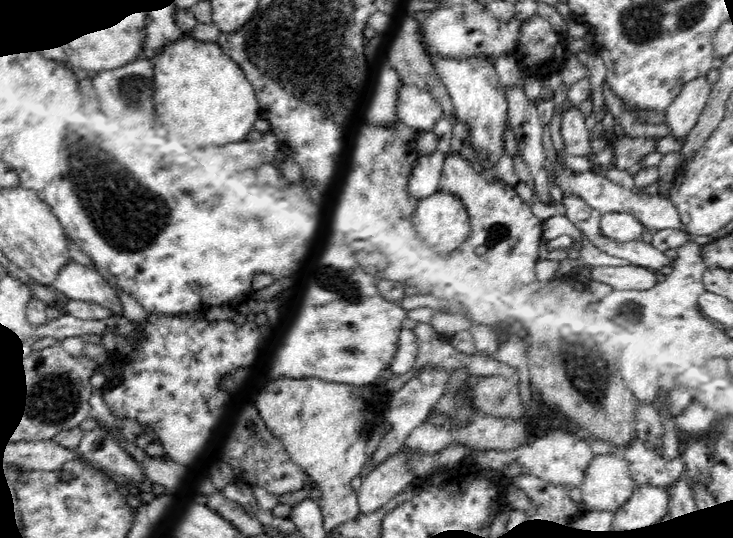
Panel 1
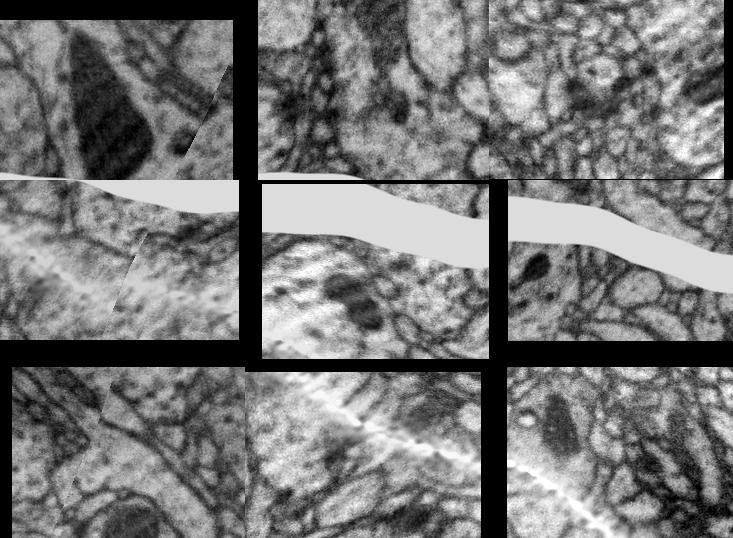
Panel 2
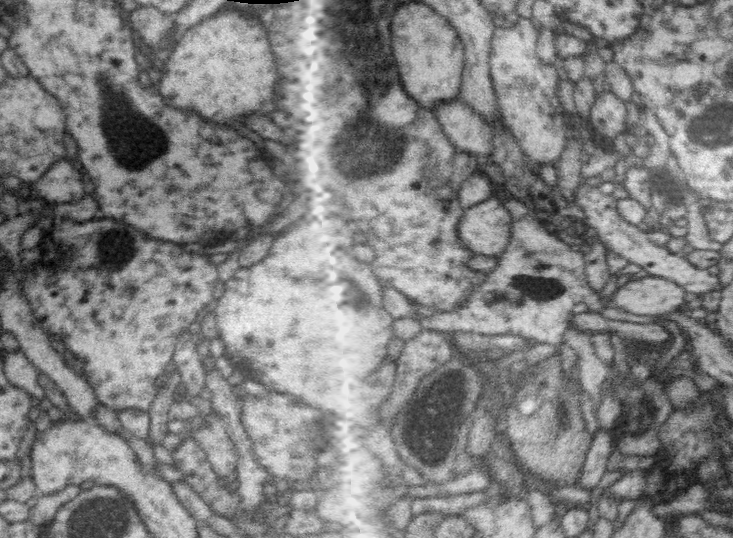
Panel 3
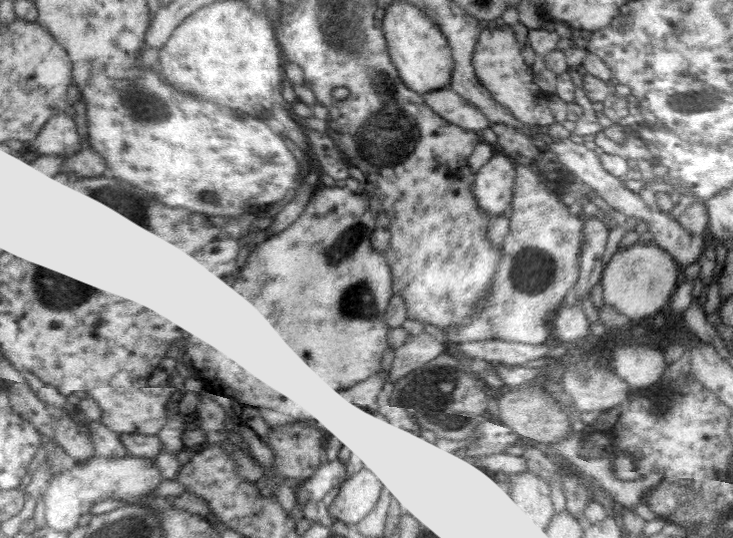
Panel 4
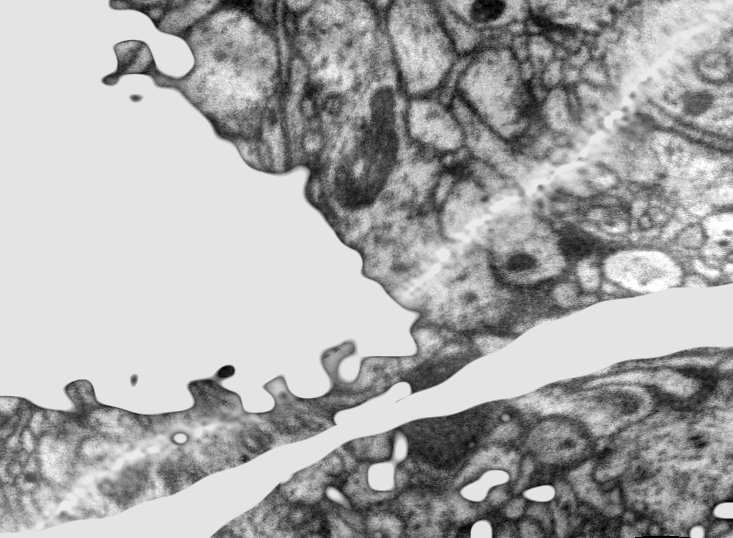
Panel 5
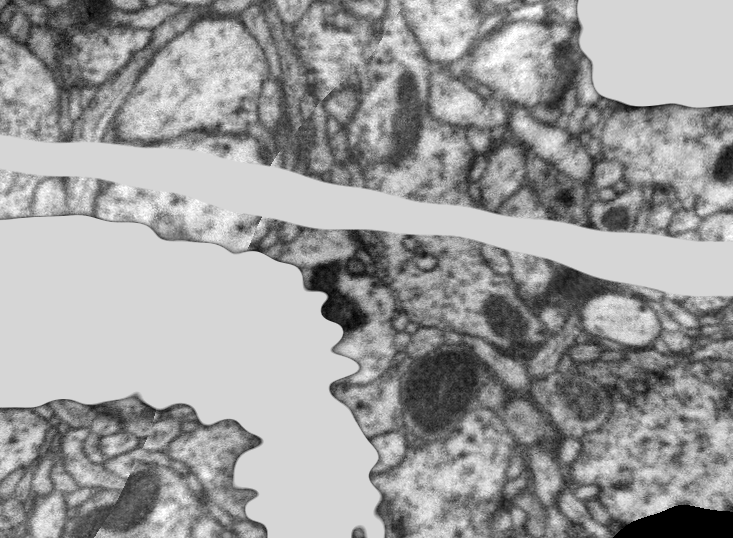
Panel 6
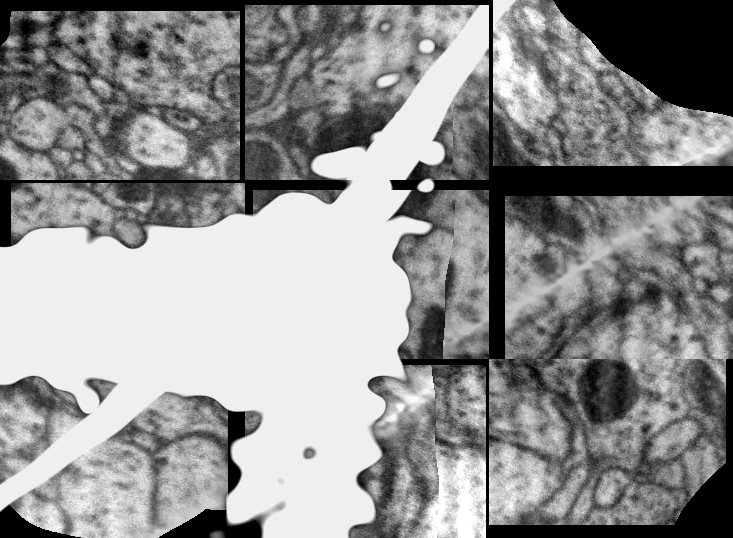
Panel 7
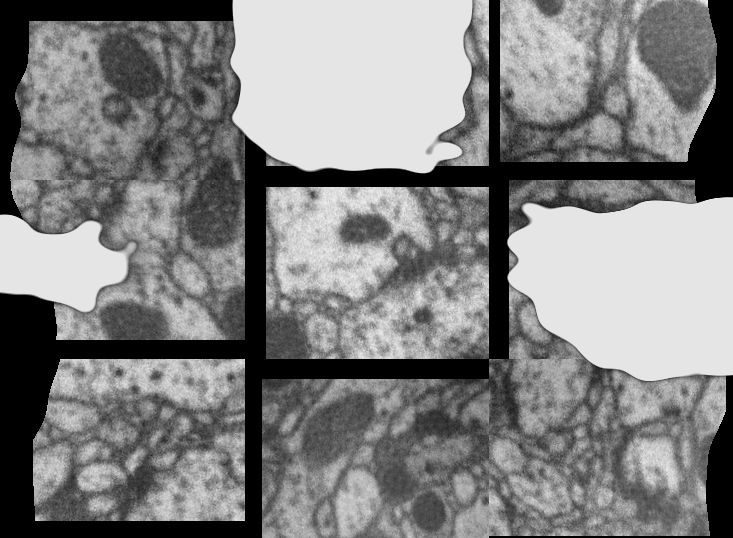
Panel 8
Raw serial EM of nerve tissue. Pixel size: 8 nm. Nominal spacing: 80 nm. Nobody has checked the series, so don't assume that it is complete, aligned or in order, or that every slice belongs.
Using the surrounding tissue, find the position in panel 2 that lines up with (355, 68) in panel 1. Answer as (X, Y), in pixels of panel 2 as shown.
(399, 6)

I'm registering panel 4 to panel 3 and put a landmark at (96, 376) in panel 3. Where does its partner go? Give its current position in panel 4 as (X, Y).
(102, 408)

